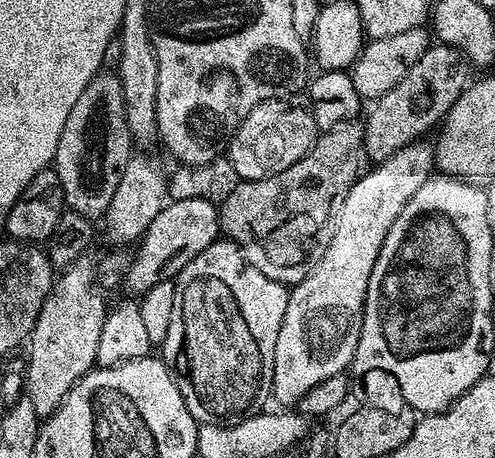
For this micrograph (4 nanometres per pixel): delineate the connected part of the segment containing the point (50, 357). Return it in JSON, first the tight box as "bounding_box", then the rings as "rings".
{"bounding_box":[24,254,108,418],"rings":[[[85,254],[77,258],[71,265],[55,277],[50,294],[42,306],[42,310],[36,319],[36,325],[30,339],[27,341],[28,348],[28,373],[24,380],[28,383],[26,398],[34,402],[34,410],[38,410],[41,418],[52,416],[62,406],[66,394],[91,372],[96,364],[98,354],[98,337],[102,334],[102,322],[108,316],[108,308],[104,304],[104,296],[101,285],[96,283],[96,265],[91,255]]]}

